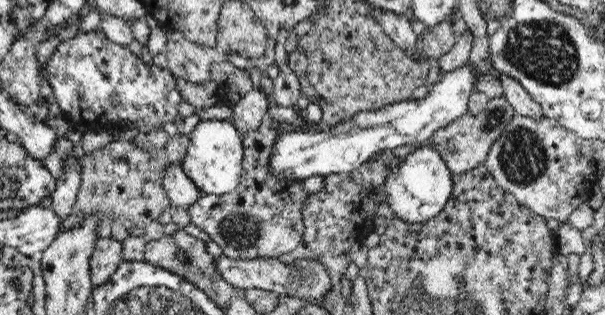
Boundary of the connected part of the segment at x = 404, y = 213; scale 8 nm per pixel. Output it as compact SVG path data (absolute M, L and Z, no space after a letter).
M418 145L414 152L410 152L403 157L403 161L395 167L395 172L392 172L386 180L385 190L387 193L386 202L390 206L391 210L395 212L396 216L409 223L422 223L435 218L443 207L447 204L447 201L453 194L453 179L452 172L449 171L449 167L443 157L439 154L438 150L428 145Z

